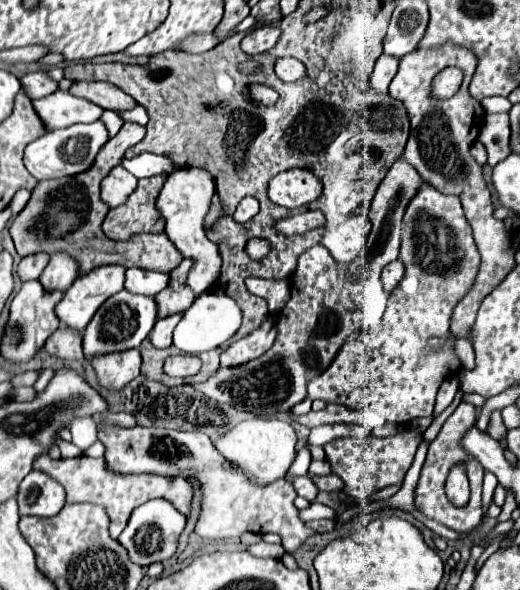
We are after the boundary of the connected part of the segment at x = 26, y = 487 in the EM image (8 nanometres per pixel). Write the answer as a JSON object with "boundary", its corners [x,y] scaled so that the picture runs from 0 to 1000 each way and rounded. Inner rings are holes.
{"boundary":[[[58,798],[35,825],[31,839],[38,873],[104,876],[127,853],[127,839],[115,819],[81,798]]]}

